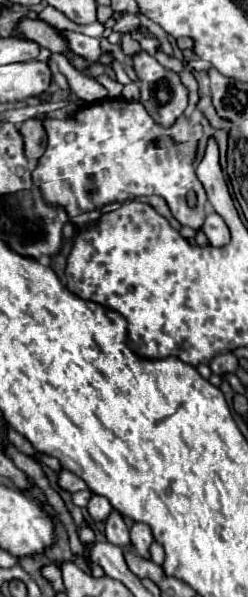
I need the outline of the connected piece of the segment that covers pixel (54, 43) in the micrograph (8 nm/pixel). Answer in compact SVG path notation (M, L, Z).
M22 18L16 26L16 32L22 32L26 34L30 40L34 40L36 44L40 44L42 48L48 48L50 52L60 52L64 56L68 56L68 60L76 66L76 68L86 68L88 64L78 58L76 54L72 54L66 46L66 42L62 40L62 36L56 32L54 26L42 22L42 20L28 20L28 18Z

